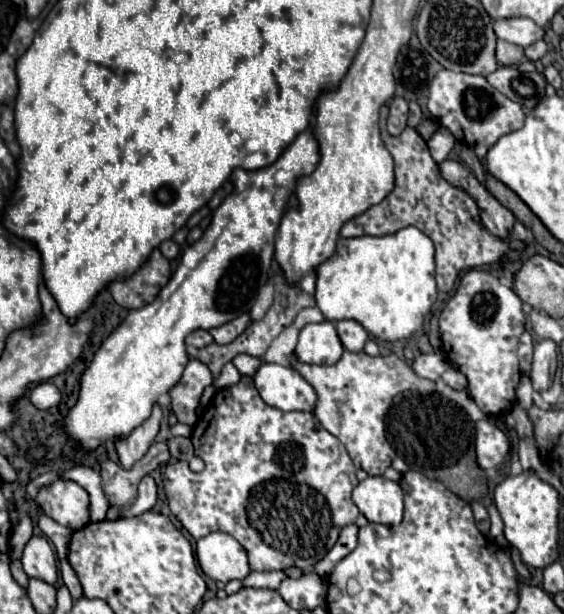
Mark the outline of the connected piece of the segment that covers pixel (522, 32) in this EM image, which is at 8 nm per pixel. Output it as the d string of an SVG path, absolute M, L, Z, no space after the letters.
M513 17L513 19L495 19L493 31L497 39L507 43L515 43L519 47L529 47L537 39L543 39L543 29L537 27L527 17Z

